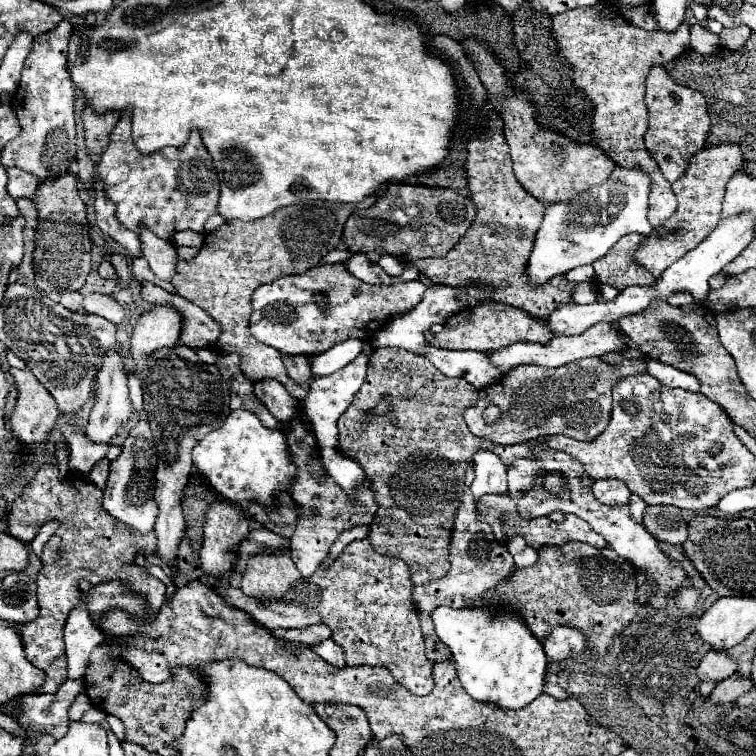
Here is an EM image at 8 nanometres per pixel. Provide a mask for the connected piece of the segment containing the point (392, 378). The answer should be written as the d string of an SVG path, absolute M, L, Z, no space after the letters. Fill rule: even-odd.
M376 349L370 363L368 363L368 377L366 381L362 383L360 391L356 393L354 401L350 403L350 406L342 413L342 417L338 419L338 431L340 431L340 451L352 459L356 459L364 471L366 471L366 477L372 481L372 487L376 491L376 499L378 499L378 511L374 515L374 521L370 525L370 543L372 547L382 553L382 555L388 555L388 557L396 557L396 559L402 559L408 569L410 569L410 579L412 583L416 585L424 585L432 579L440 579L440 575L446 575L448 573L448 543L450 543L450 531L452 531L452 525L454 525L454 513L458 509L458 503L460 503L460 495L462 495L462 487L464 487L464 471L466 471L466 465L472 465L472 455L476 453L476 447L492 447L492 451L500 453L506 463L510 463L512 459L516 459L516 455L524 455L524 447L522 445L510 445L510 447L500 447L500 445L492 445L488 443L486 439L476 439L472 433L468 433L468 427L464 427L464 419L462 419L462 411L464 407L470 407L474 401L476 401L476 395L478 395L478 389L474 389L470 383L466 383L464 379L450 379L446 375L442 375L436 367L432 367L432 363L422 357L422 355L412 355L410 351L404 351L404 349ZM382 397L388 397L390 403L392 403L392 411L390 413L384 413L382 417L376 417L376 419L370 419L370 423L366 425L364 421L364 415L366 411L372 411L380 401Z

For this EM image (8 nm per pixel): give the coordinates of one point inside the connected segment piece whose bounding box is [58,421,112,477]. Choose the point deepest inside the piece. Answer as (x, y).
(84, 452)

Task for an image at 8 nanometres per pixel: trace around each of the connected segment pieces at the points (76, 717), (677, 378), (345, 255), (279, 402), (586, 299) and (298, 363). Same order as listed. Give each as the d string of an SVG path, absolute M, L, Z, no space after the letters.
M85 691L80 693L68 710L70 721L80 721L83 714L92 707L92 702Z
M648 359L648 375L656 377L660 383L664 383L666 387L678 387L678 389L686 389L686 391L700 391L700 383L696 377L684 373L684 371L678 371L666 363L660 363L660 361L654 361L654 359Z
M334 250L334 251L330 251L330 253L325 255L321 259L321 263L323 263L323 264L341 263L341 262L347 260L348 258L350 258L351 255L352 255L352 253L349 252L348 250Z
M276 379L256 381L254 393L276 419L280 419L280 421L292 419L292 415L296 411L296 399L292 399L288 395L288 391L284 389L284 385L280 385Z
M580 285L572 291L572 301L574 303L594 303L596 301L596 291L594 291L594 285Z
M284 355L284 365L288 375L296 381L296 383L310 383L310 365L308 365L308 357L304 355Z

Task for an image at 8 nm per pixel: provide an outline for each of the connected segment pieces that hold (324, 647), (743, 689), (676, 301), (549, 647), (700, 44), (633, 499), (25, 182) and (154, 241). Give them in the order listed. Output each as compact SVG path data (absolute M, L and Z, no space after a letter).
M326 639L324 643L320 643L320 647L312 647L326 663L334 665L334 667L344 667L346 661L344 661L344 653L342 649L332 641L332 639Z
M734 673L726 681L720 681L710 697L712 697L714 703L732 703L740 695L748 693L752 687L754 687L754 683L752 683L750 677L742 677L740 673Z
M678 291L678 293L672 293L672 295L670 295L666 301L668 301L670 305L676 305L676 307L694 303L694 299L692 299L692 295L688 295L688 291Z
M558 625L544 637L542 645L552 661L562 661L574 651L582 651L586 647L586 639L580 631L568 625Z
M692 25L690 37L692 37L692 49L700 51L702 55L710 55L720 45L718 35L714 35L708 27L702 27L702 25Z
M630 495L630 511L632 511L632 517L640 523L642 521L642 513L644 513L644 509L646 509L646 503L644 503L644 499L642 497L638 497L638 495Z
M8 169L8 193L14 197L14 199L20 199L20 197L34 197L38 185L40 185L40 179L36 175L30 175L22 169Z
M140 225L138 237L142 243L142 257L150 263L152 273L162 281L170 281L174 275L176 259L178 259L176 247L164 239L160 239L152 231L148 231L144 225Z

